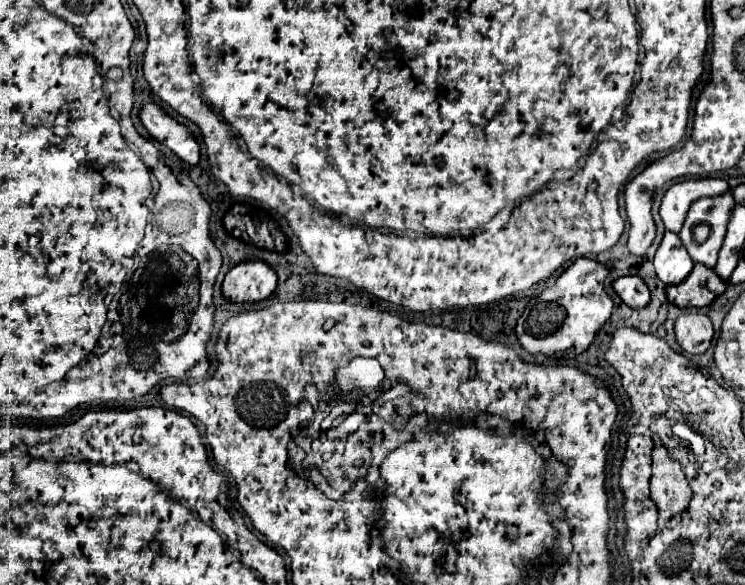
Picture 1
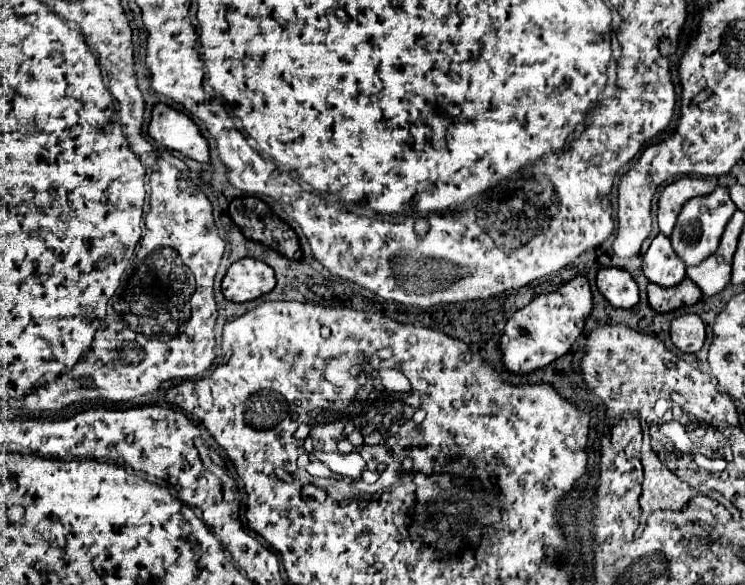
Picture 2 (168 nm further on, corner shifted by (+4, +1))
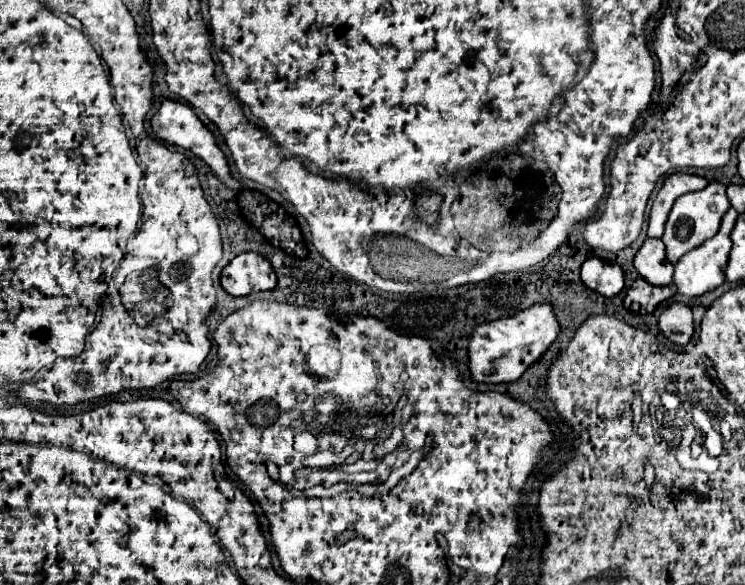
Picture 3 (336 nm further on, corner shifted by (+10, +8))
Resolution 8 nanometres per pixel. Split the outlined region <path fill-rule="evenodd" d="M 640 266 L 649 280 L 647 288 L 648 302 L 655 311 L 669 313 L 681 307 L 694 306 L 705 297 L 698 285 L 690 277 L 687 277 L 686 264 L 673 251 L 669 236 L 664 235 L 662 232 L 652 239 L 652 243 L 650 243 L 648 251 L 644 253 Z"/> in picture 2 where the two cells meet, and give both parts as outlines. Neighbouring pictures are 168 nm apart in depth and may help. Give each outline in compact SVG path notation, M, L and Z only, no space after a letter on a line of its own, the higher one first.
M660 232L648 247L640 262L649 282L661 287L675 287L686 278L686 264L673 251L669 236Z
M687 276L675 287L661 287L661 285L649 282L647 295L651 307L660 313L694 306L705 297L698 285Z

